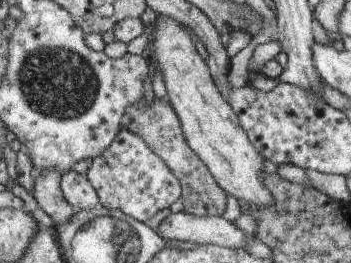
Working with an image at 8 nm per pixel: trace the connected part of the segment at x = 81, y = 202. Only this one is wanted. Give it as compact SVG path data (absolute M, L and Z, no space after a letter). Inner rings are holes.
M71 169L61 176L63 195L75 211L93 209L100 202L97 190L86 176Z

